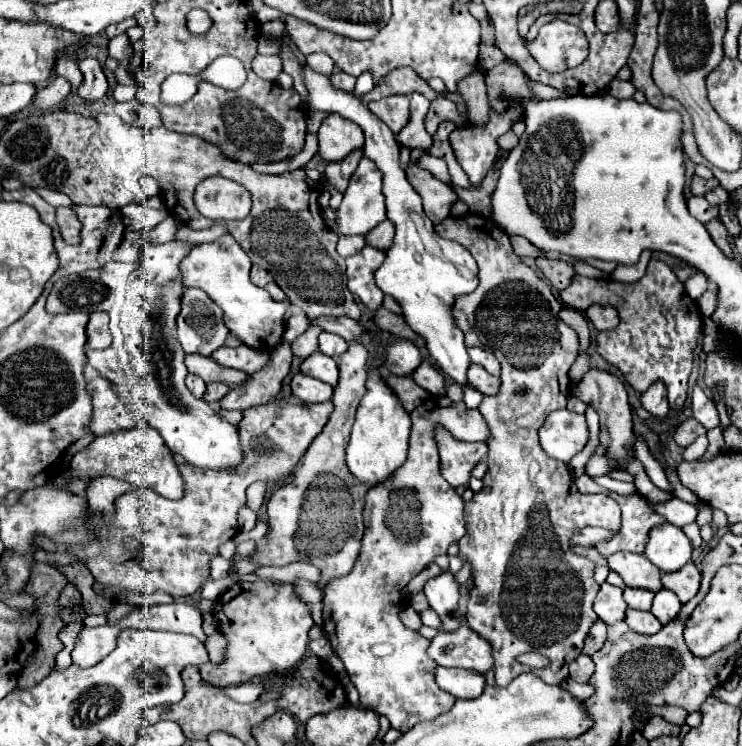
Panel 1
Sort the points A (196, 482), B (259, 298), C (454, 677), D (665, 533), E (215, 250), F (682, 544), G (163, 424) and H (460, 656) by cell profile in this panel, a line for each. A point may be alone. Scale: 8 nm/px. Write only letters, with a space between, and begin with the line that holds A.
A
B E
C
D F
G
H

